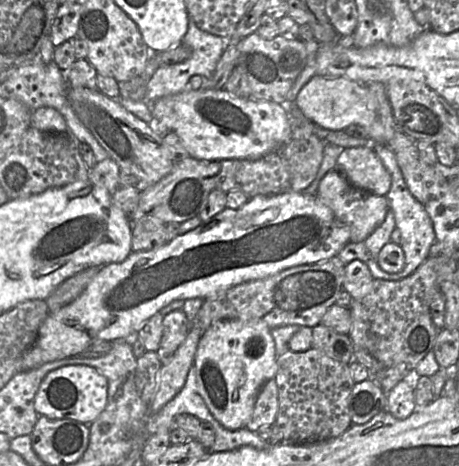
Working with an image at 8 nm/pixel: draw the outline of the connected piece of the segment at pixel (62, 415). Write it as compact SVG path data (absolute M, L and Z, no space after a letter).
M67 365L49 372L42 380L34 398L39 416L51 420L69 419L90 425L107 403L108 381L98 370L86 365Z

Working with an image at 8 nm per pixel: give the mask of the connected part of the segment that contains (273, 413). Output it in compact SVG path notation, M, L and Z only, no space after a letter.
M274 378L261 387L254 405L254 410L246 428L257 432L262 426L272 426L279 411L278 387Z

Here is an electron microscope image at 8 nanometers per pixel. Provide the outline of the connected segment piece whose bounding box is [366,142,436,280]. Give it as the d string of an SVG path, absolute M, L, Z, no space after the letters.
M371 142L374 151L391 176L391 186L385 195L389 209L393 211L396 227L401 232L400 246L405 256L404 268L398 273L388 273L380 268L376 258L366 262L373 278L384 280L400 280L407 277L428 257L431 245L436 241L431 218L424 206L409 191L394 152L385 144Z

